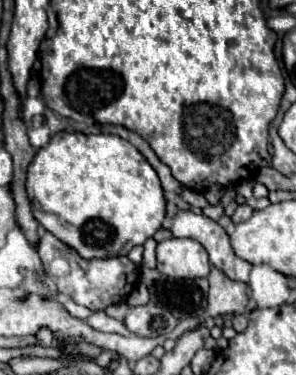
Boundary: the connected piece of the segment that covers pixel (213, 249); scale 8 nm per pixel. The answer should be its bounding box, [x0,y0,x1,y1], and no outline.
[170,210,252,282]

